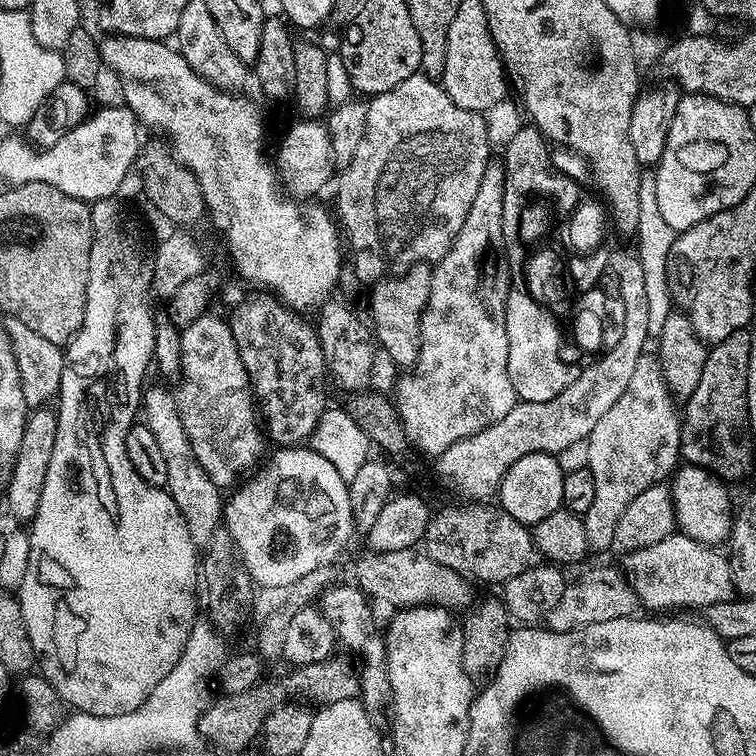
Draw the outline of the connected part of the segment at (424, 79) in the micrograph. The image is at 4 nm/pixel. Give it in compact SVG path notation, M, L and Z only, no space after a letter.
M423 74L408 77L393 89L373 95L367 106L362 142L352 161L339 173L334 210L356 255L356 276L365 286L371 286L384 279L388 264L406 259L408 252L427 252L431 258L445 255L458 230L462 230L466 214L470 214L478 186L482 186L482 174L486 174L490 163L490 143L483 115L462 110L437 81Z

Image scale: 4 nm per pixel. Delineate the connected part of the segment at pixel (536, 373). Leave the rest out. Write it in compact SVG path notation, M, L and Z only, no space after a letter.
M527 294L509 295L504 310L508 335L508 369L517 397L523 403L546 402L574 378L574 368L560 357L560 328L557 317Z

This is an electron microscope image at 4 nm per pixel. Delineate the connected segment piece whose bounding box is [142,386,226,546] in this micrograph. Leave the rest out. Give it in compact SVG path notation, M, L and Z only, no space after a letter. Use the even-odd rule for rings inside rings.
M145 387L142 397L142 423L151 430L162 450L166 462L166 490L174 498L182 518L186 518L186 530L190 530L190 538L198 546L207 546L214 538L216 531L222 528L225 497L222 488L215 485L206 474L191 449L190 438L187 437L186 426L177 408L177 397L164 388Z

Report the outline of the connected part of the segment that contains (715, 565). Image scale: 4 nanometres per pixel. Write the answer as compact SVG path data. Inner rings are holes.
M673 534L662 542L654 542L654 546L646 546L642 550L629 552L627 556L623 557L622 571L645 609L648 607L702 610L711 604L729 603L736 592L736 581L732 579L732 566L729 557L725 556L715 547L699 544L683 534Z

